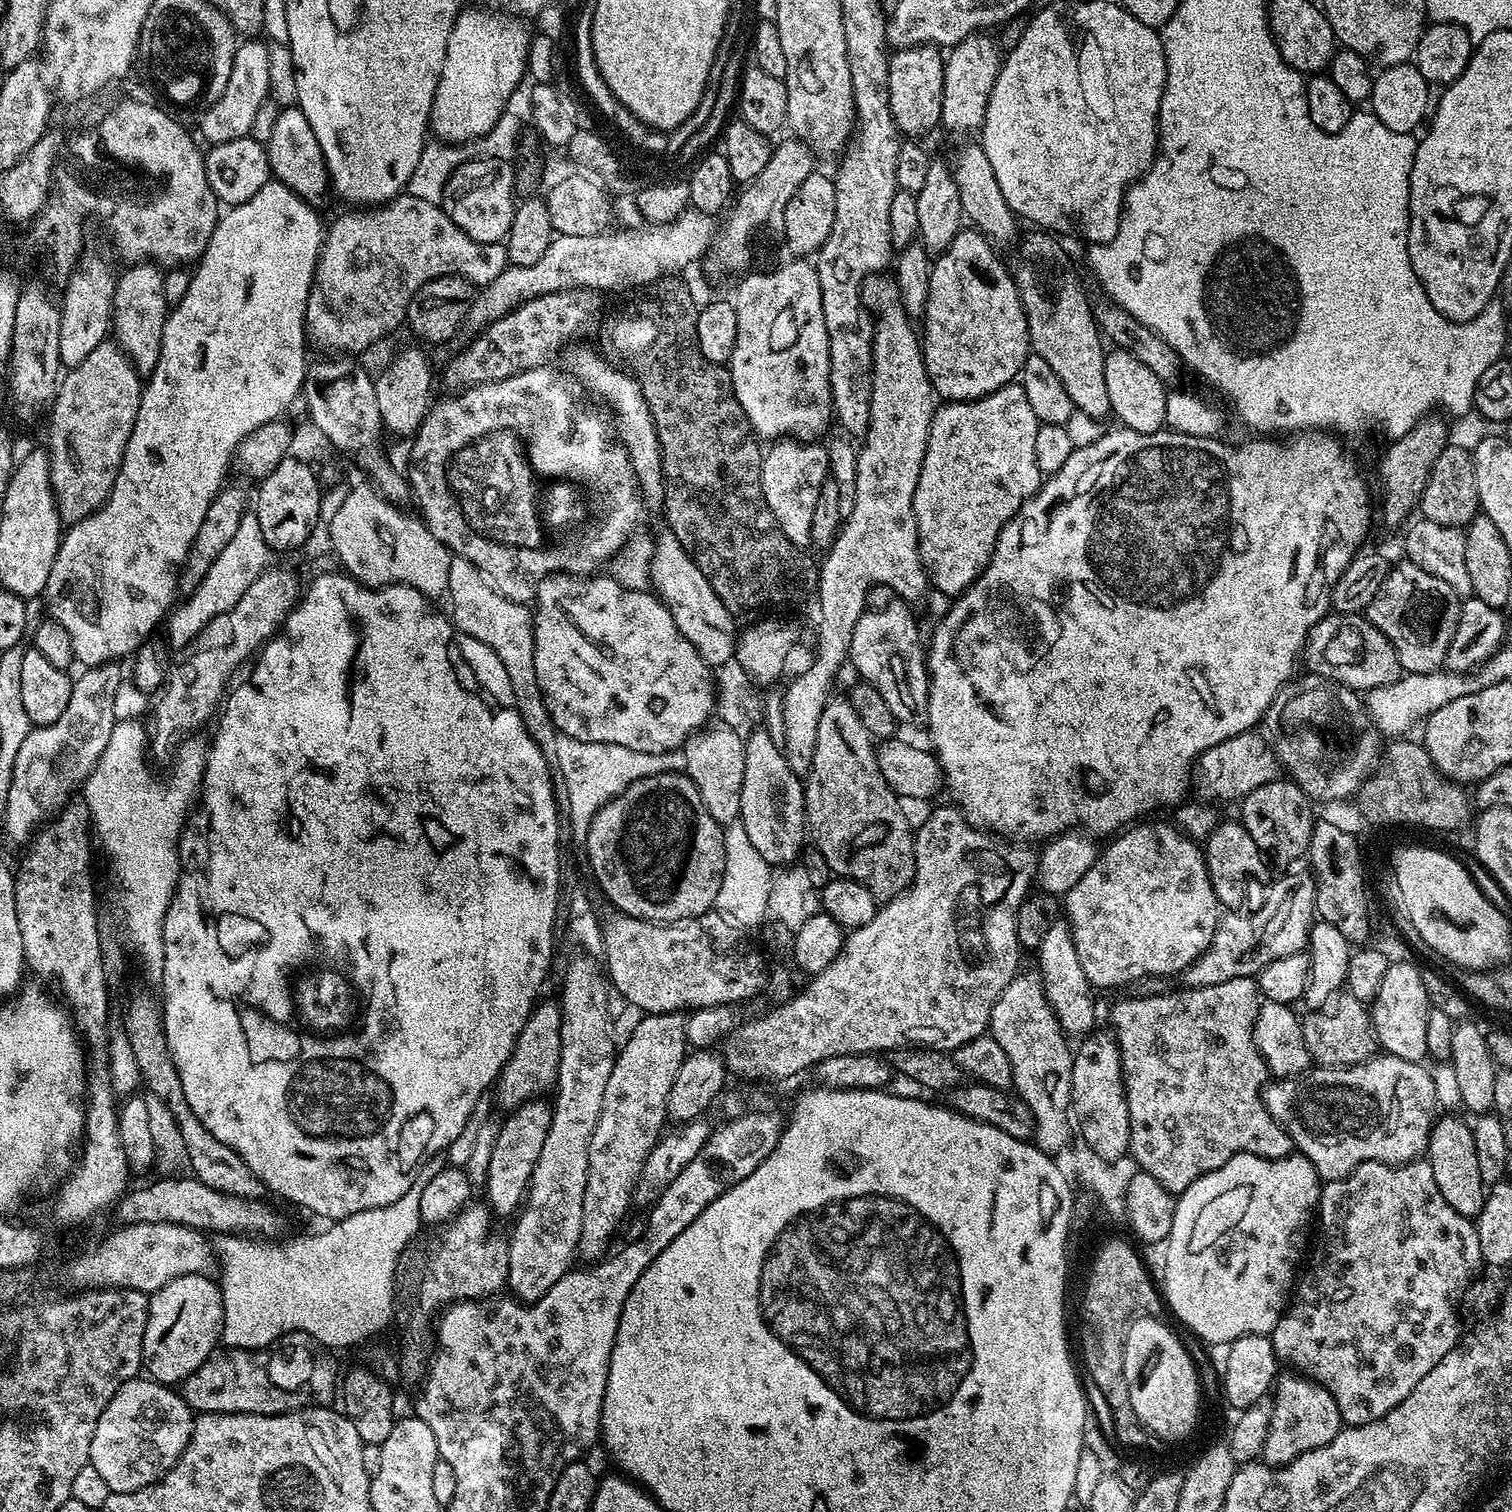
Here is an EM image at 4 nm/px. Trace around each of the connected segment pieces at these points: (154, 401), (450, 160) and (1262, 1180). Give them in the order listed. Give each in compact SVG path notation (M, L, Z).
M275 178L269 179L268 184L262 186L258 194L254 194L254 198L241 204L231 205L221 215L207 250L195 265L196 277L189 282L184 297L177 304L175 301L174 307L169 311L168 320L164 323L160 361L155 371L147 377L140 393L138 418L119 476L108 495L108 501L97 512L80 520L63 533L60 549L50 570L48 584L43 591L43 595L48 596L46 608L50 616L52 611L51 619L71 634L74 654L76 660L82 662L81 665L97 668L100 664L123 661L125 659L123 656L131 657L149 642L151 632L163 622L164 615L172 608L172 599L175 598L176 592L178 593L180 573L191 554L191 548L195 544L195 538L198 537L203 519L206 518L206 512L229 479L228 467L237 459L240 443L251 432L257 432L263 424L281 419L285 415L283 412L301 395L306 369L310 363L309 357L304 357L304 344L306 345L304 311L312 293L316 264L320 261L320 248L324 245L326 235L325 221L320 221L320 216L316 212L319 211L313 205L299 199L294 190Z
M512 110L504 111L495 126L476 140L467 140L464 144L446 144L435 138L429 139L418 158L418 166L414 166L414 174L410 174L407 195L422 198L431 204L440 204L444 199L446 182L450 182L450 174L455 168L462 166L467 160L477 160L483 156L511 161L519 144L520 120L512 113Z
M1240 1152L1230 1162L1221 1166L1218 1172L1213 1172L1211 1176L1198 1178L1190 1188L1179 1193L1175 1201L1174 1210L1175 1235L1172 1235L1171 1252L1168 1255L1168 1293L1163 1296L1166 1304L1172 1307L1172 1312L1193 1332L1196 1336L1201 1336L1208 1344L1221 1344L1227 1346L1233 1340L1258 1334L1267 1336L1278 1326L1285 1308L1290 1303L1290 1297L1294 1291L1294 1285L1298 1280L1298 1269L1300 1264L1300 1251L1304 1248L1304 1243L1308 1240L1308 1223L1313 1223L1314 1213L1317 1211L1317 1204L1272 1204L1272 1160L1267 1160L1265 1156L1255 1156L1249 1152Z

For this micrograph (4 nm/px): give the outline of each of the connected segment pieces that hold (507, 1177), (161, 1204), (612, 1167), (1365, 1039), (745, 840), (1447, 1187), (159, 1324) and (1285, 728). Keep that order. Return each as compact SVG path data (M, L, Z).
M547 1099L528 1100L509 1111L505 1115L508 1117L505 1118L504 1124L502 1120L497 1127L494 1154L490 1156L488 1179L482 1185L483 1191L488 1191L486 1203L497 1217L508 1215L511 1217L521 1207L526 1189L538 1165L542 1146L545 1145L546 1136L551 1128L552 1112L553 1105Z
M195 1178L156 1180L149 1188L135 1188L120 1197L118 1213L120 1212L124 1224L166 1222L184 1224L187 1228L199 1228L205 1234L216 1232L215 1234L253 1238L280 1238L285 1235L283 1218L270 1205L264 1204L263 1199L244 1200L241 1196L231 1196L212 1189Z
M678 1012L641 1015L633 1036L616 1055L590 1141L588 1177L585 1198L582 1199L582 1234L578 1252L588 1262L599 1261L607 1253L604 1251L613 1247L612 1239L628 1207L633 1207L633 1196L646 1160L665 1131L670 1086L674 1086L674 1078L678 1078L678 1070L690 1048L686 1024L687 1019Z
M1341 990L1330 994L1326 1002L1305 1013L1302 1023L1306 1046L1317 1065L1346 1068L1350 1064L1361 1064L1363 1060L1377 1055L1376 1032L1372 1028L1369 1009L1365 1001L1354 998L1348 991Z
M736 820L725 827L724 855L722 886L719 887L718 898L716 899L717 911L727 916L739 927L761 927L769 915L774 878L771 865L766 863L762 854L752 845L745 824L740 820Z
M1444 1116L1441 1120L1439 1117L1432 1125L1432 1133L1428 1135L1426 1159L1430 1170L1434 1170L1434 1182L1438 1182L1442 1198L1446 1198L1446 1202L1450 1202L1458 1214L1476 1218L1483 1208L1486 1187L1478 1170L1474 1134L1469 1121L1459 1120L1456 1116Z
M186 1274L182 1278L174 1278L174 1282L166 1282L157 1292L148 1297L148 1317L144 1331L144 1364L151 1379L169 1386L179 1385L187 1376L194 1374L202 1362L217 1351L224 1331L224 1293L219 1283L211 1275Z
M1303 675L1287 680L1280 687L1276 697L1264 711L1262 736L1279 760L1279 767L1287 773L1293 784L1298 785L1307 794L1309 801L1355 797L1382 759L1382 733L1373 724L1365 701L1356 689L1347 688L1345 684L1328 680L1325 676Z

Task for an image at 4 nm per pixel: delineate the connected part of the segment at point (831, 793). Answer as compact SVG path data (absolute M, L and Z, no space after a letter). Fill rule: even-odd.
M839 694L833 695L822 710L822 718L818 722L818 742L816 749L812 755L812 765L808 771L806 779L803 781L804 786L804 818L806 821L807 831L810 833L810 840L816 843L816 848L820 851L822 859L828 863L828 868L837 877L845 880L853 880L862 886L866 886L866 890L870 890L870 894L874 894L874 898L878 902L887 902L895 898L898 894L902 894L912 885L914 878L914 870L916 869L916 842L914 839L913 825L908 825L908 820L904 817L904 812L900 809L901 801L898 799L892 787L886 782L886 778L882 778L882 770L878 770L878 762L876 761L876 748L874 740L868 737L868 728L860 721L860 716L856 713L856 708L844 696Z

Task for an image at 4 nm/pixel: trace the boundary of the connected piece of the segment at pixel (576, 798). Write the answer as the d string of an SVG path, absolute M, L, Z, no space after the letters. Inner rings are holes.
M565 736L562 741L558 742L557 752L559 755L554 764L558 769L559 779L560 776L564 779L564 792L568 795L568 808L574 815L581 816L581 821L584 822L591 820L592 815L602 806L606 806L618 793L625 792L634 782L663 772L684 772L686 766L686 758L683 751L680 750L650 754L642 750L630 750L626 746L614 746L602 742L582 742L578 738L570 738L569 736Z

